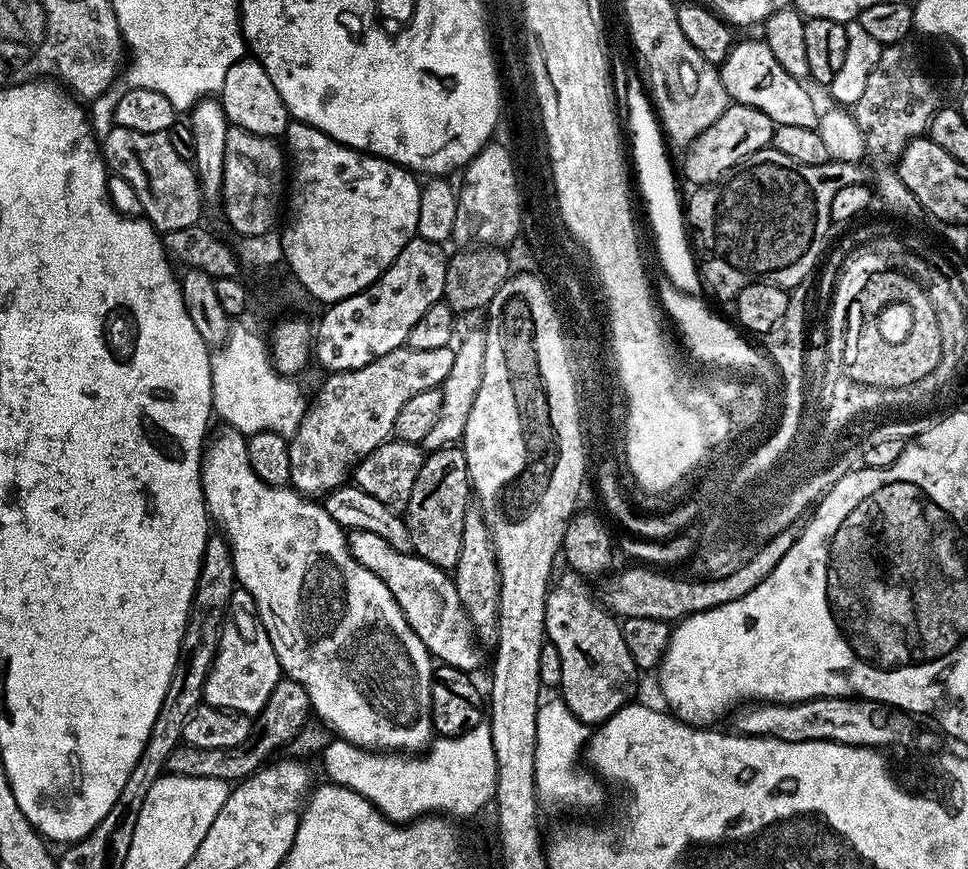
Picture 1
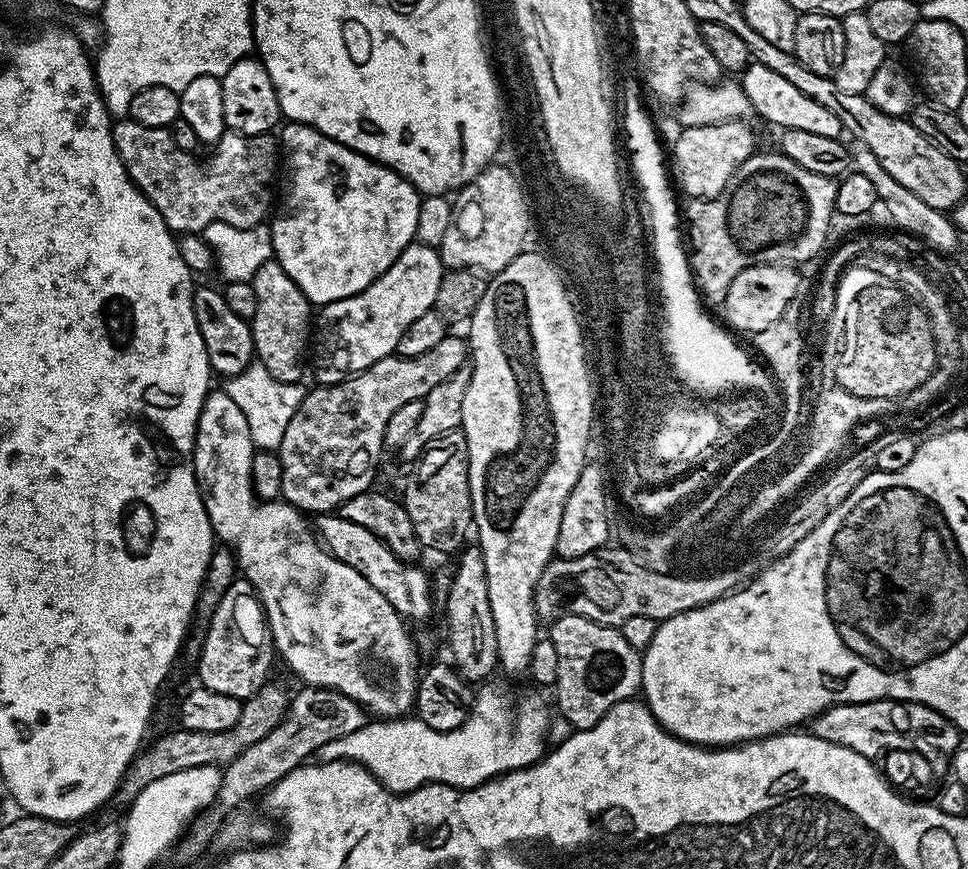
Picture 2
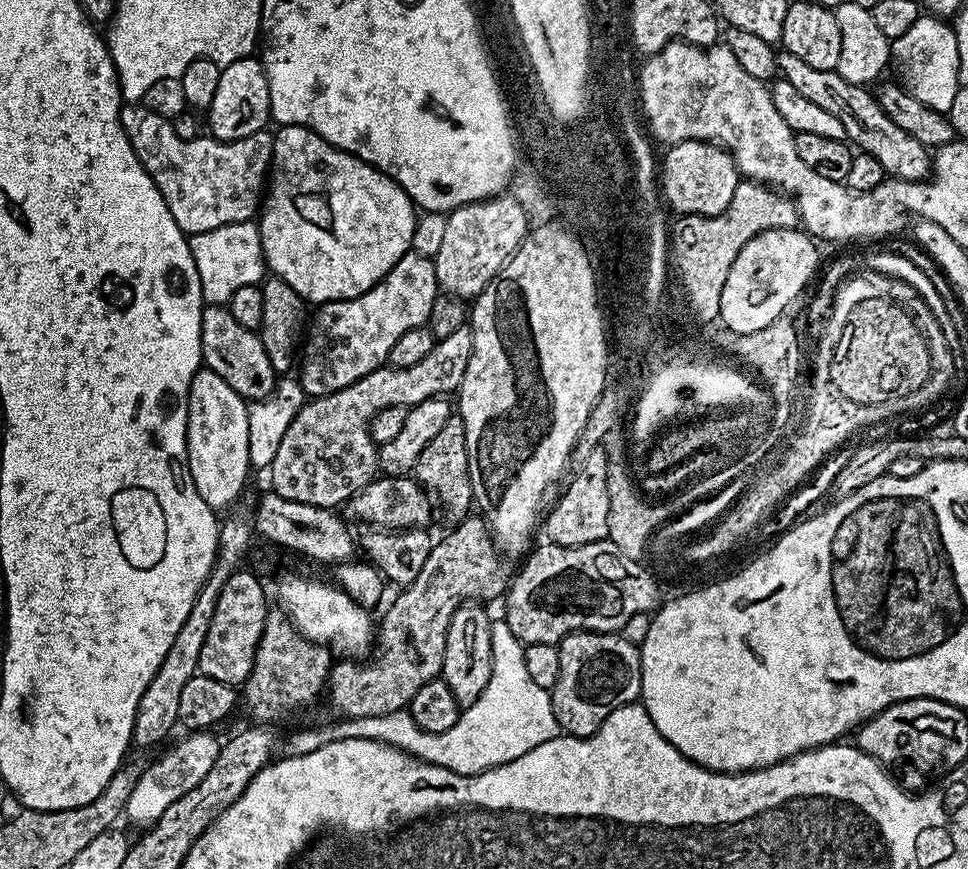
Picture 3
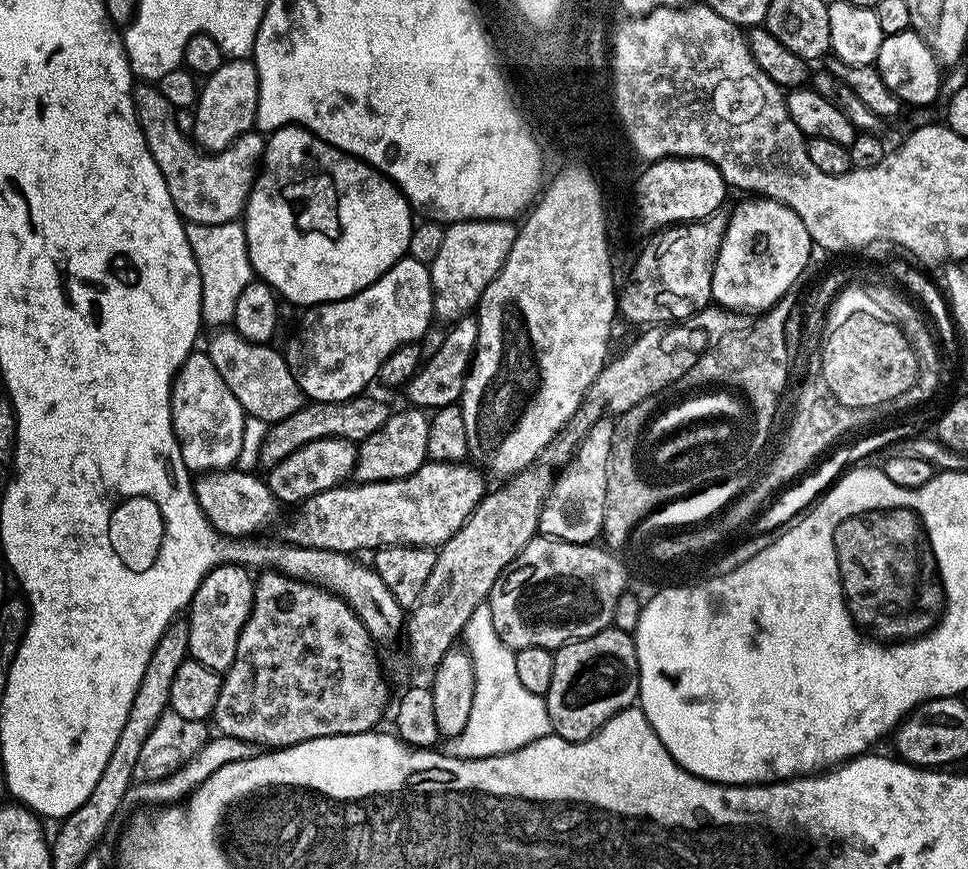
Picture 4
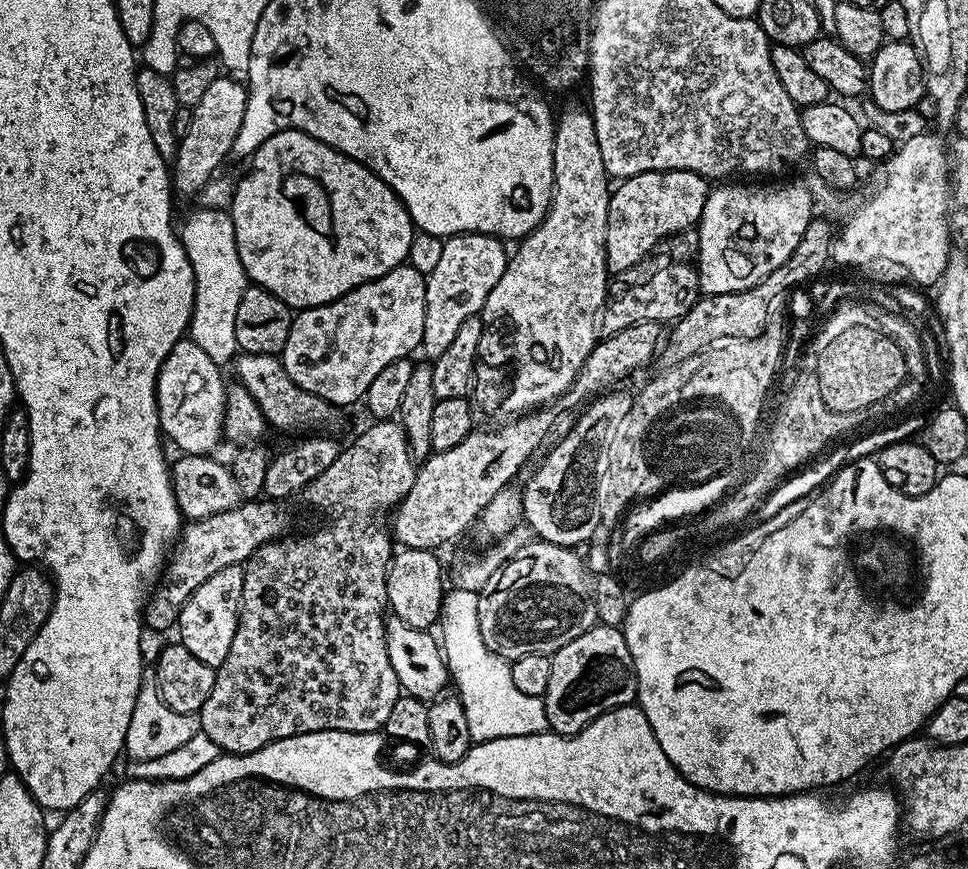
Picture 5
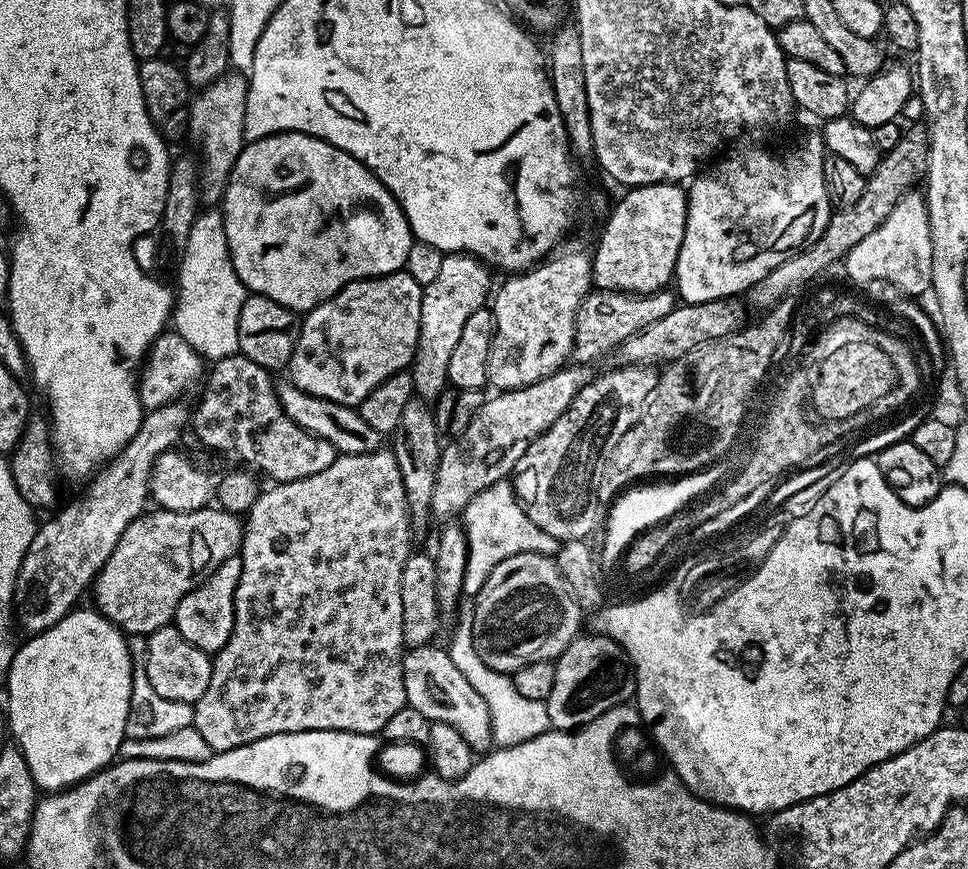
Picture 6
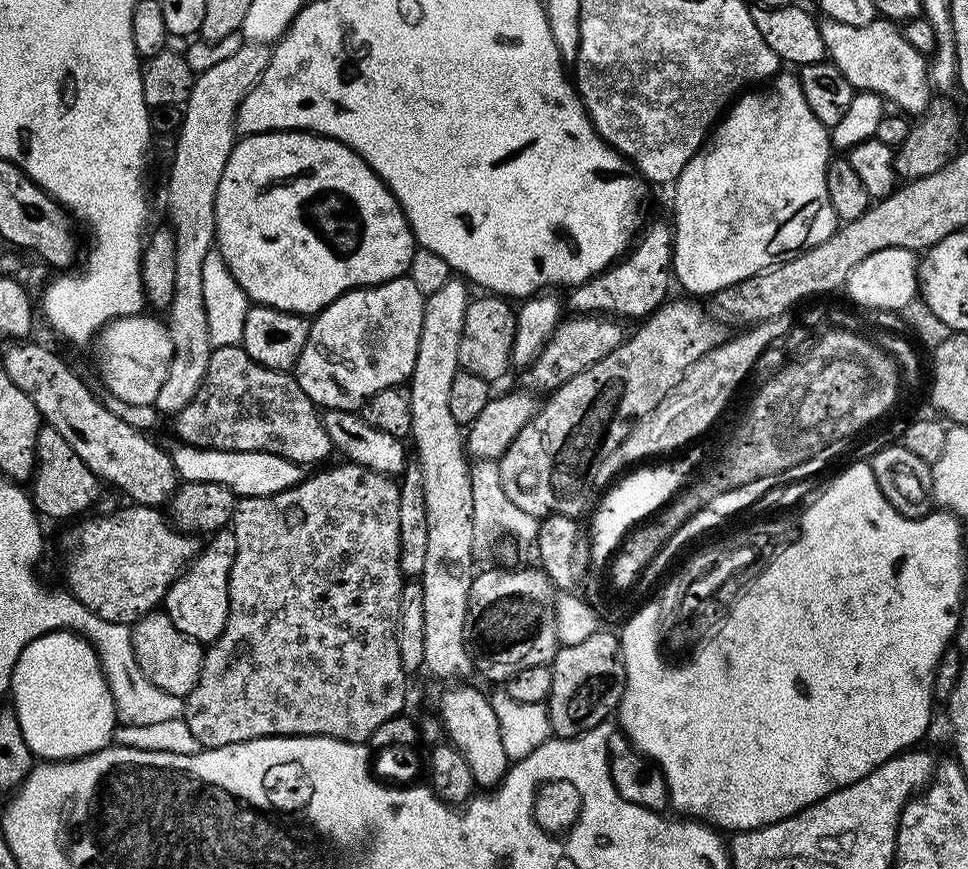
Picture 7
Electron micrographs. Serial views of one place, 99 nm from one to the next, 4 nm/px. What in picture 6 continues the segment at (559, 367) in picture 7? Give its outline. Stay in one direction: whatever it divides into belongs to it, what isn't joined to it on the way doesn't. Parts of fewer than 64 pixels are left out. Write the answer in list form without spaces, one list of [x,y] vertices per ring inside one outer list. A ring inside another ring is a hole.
[[[661,290],[645,296],[636,296],[632,292],[589,291],[588,297],[580,303],[576,315],[576,345],[572,347],[570,357],[573,364],[595,365],[595,360],[608,356],[619,349],[622,342],[634,338],[634,334],[644,332],[646,326],[662,322],[678,306],[675,291]]]

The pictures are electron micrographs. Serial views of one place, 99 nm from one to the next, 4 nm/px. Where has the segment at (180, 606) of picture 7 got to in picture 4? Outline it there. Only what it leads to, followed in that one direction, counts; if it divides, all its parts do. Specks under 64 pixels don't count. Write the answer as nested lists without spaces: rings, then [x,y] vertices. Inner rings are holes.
[[[219,564],[209,570],[192,596],[192,603],[186,612],[190,626],[188,655],[191,659],[202,662],[202,666],[210,666],[210,670],[221,674],[228,671],[238,650],[242,626],[246,626],[252,613],[255,589],[253,573],[245,565]]]

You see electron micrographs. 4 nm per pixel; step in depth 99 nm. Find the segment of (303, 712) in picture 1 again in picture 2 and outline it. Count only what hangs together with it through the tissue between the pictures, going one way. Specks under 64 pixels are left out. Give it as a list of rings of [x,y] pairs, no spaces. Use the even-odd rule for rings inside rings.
[[[275,682],[263,684],[253,696],[243,701],[242,718],[230,730],[218,730],[214,734],[206,734],[202,730],[186,730],[177,727],[176,732],[168,732],[160,736],[152,745],[149,743],[143,750],[137,752],[132,763],[124,772],[124,779],[118,789],[119,799],[125,800],[125,805],[131,806],[150,786],[150,782],[158,782],[158,778],[166,778],[166,774],[178,774],[178,770],[192,770],[194,766],[223,766],[234,762],[242,750],[254,746],[254,742],[262,742],[278,722],[284,720],[290,703],[290,692],[279,688]]]

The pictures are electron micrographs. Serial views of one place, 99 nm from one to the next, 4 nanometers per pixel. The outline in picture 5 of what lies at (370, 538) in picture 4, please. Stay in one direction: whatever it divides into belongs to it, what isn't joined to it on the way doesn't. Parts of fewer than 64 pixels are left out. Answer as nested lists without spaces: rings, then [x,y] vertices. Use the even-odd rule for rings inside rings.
[[[545,406],[535,412],[526,412],[523,416],[515,417],[511,422],[501,423],[493,432],[473,430],[469,436],[462,438],[458,446],[445,452],[432,452],[431,456],[419,465],[414,486],[410,486],[410,494],[402,498],[402,502],[395,509],[390,520],[390,531],[397,545],[406,548],[439,549],[439,544],[460,536],[464,531],[471,529],[480,519],[480,513],[498,494],[498,490],[509,487],[512,480],[520,472],[520,467],[536,452],[536,447],[547,438],[548,432],[553,431],[557,413],[551,412],[551,407]],[[248,498],[209,520],[185,523],[182,535],[177,539],[167,561],[166,579],[147,601],[143,623],[147,627],[149,624],[156,632],[166,631],[171,624],[173,627],[179,621],[184,603],[194,594],[194,590],[198,590],[198,586],[202,586],[202,582],[206,582],[206,578],[210,578],[210,574],[218,574],[218,570],[226,570],[226,566],[244,565],[263,544],[285,535],[289,528],[288,512],[284,507],[279,500]]]

